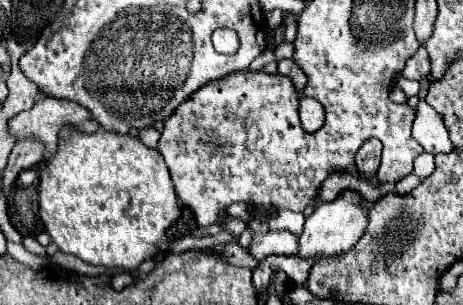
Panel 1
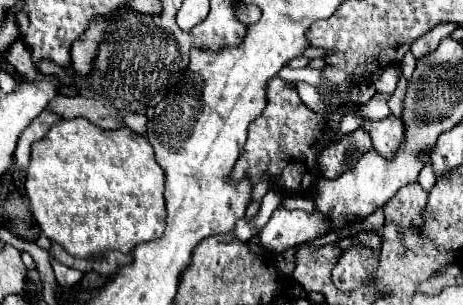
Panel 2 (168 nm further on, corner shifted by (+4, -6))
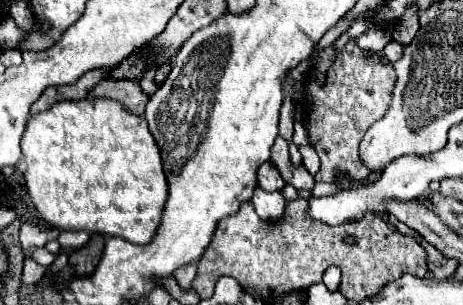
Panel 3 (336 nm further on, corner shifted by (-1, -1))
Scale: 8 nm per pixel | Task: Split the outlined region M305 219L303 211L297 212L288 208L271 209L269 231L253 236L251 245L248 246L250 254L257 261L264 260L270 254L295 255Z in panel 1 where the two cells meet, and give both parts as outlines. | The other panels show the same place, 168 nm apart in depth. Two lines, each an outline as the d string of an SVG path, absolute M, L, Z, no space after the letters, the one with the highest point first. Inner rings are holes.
M288 208L282 210L270 210L269 231L289 230L291 233L300 235L305 223L303 211L297 212Z
M289 230L267 231L265 234L255 234L248 248L257 261L262 261L270 254L295 255L299 245L298 240L299 235Z

